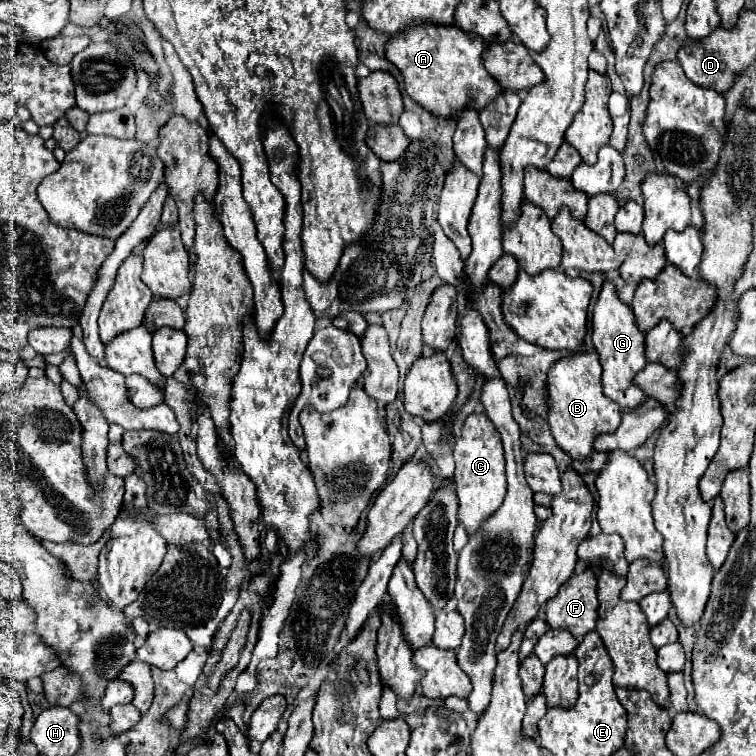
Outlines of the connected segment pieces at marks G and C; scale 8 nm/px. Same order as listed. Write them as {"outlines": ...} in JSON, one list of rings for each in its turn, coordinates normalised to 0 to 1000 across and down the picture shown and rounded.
{"outlines":[[[[802,369],[794,396],[783,411],[783,454],[794,470],[799,522],[823,541],[841,541],[841,536],[849,536],[857,528],[854,520],[839,507],[841,493],[847,493],[857,480],[852,472],[852,446],[852,438],[847,438],[839,425],[836,409],[817,396],[812,374]]],[[[624,546],[611,562],[611,573],[601,589],[601,607],[603,607],[603,652],[608,663],[606,689],[616,697],[616,705],[624,708],[635,694],[653,679],[669,655],[669,618],[667,594],[661,583],[661,573],[651,562],[651,557],[640,546]]]]}

